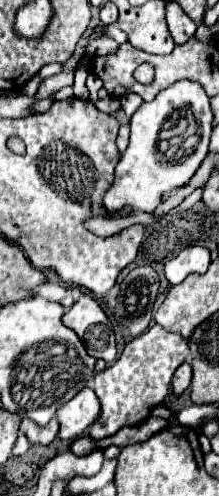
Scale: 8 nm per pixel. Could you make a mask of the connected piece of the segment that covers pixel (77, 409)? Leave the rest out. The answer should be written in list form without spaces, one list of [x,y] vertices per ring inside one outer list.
[[[92,388],[80,390],[70,402],[58,408],[56,418],[60,422],[58,438],[80,438],[100,416],[100,402]]]

